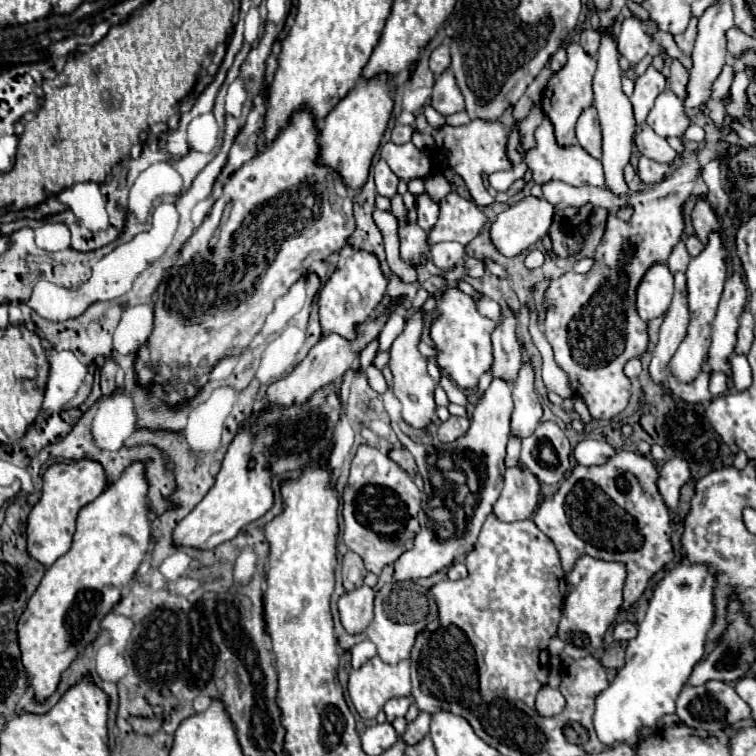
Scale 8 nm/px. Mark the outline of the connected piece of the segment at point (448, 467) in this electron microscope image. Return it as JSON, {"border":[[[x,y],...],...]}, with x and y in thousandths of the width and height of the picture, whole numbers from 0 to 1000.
{"border":[[[655,500],[647,513],[642,516],[639,524],[634,524],[626,550],[623,550],[623,563],[618,569],[615,577],[604,579],[597,587],[557,587],[557,585],[546,585],[541,577],[536,577],[528,566],[525,577],[528,582],[541,593],[541,598],[546,601],[554,627],[562,638],[562,659],[560,659],[560,672],[554,677],[554,693],[557,693],[557,704],[549,709],[546,714],[546,725],[536,728],[520,746],[522,759],[520,767],[522,770],[536,770],[536,767],[554,767],[554,765],[567,765],[589,751],[594,751],[602,741],[604,730],[618,733],[620,728],[626,728],[634,701],[642,690],[642,685],[649,680],[652,667],[657,664],[663,648],[665,648],[665,624],[668,624],[668,590],[673,582],[673,571],[676,571],[676,548],[679,548],[679,529],[676,529],[676,505],[665,503],[665,500]]]}

